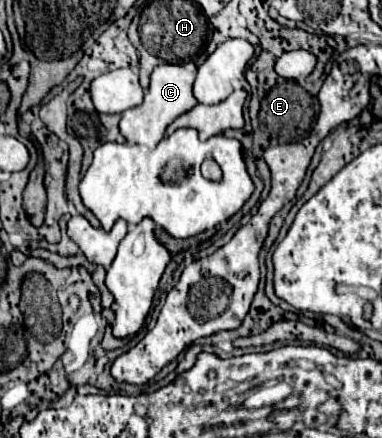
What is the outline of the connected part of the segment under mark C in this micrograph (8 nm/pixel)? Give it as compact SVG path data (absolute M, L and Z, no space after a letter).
M158 64L150 76L150 86L148 86L148 94L144 96L144 102L136 108L130 108L122 114L120 120L120 132L128 142L134 144L146 144L150 148L154 148L162 136L166 126L176 120L180 114L188 112L190 108L194 108L198 104L198 100L192 96L192 82L194 82L194 72L186 70L184 64Z

